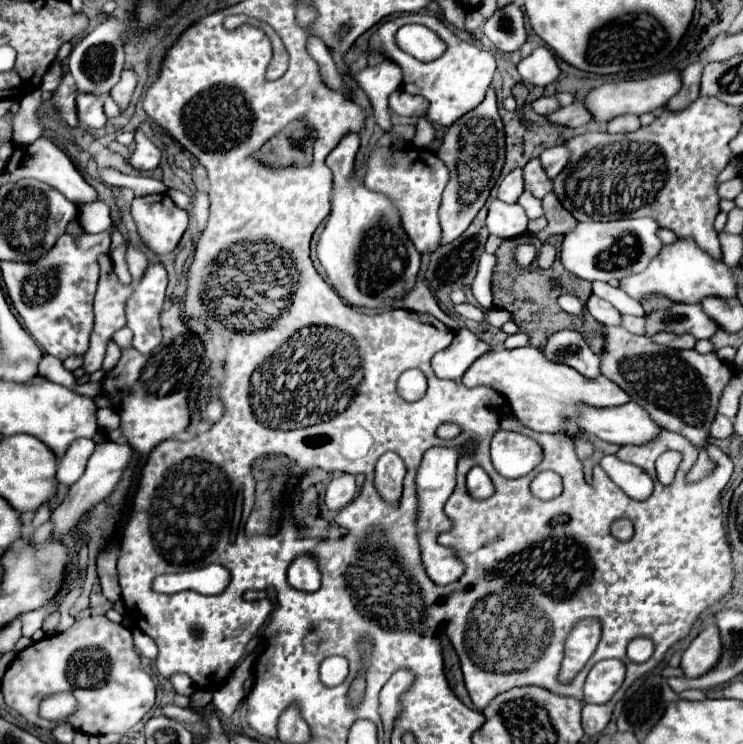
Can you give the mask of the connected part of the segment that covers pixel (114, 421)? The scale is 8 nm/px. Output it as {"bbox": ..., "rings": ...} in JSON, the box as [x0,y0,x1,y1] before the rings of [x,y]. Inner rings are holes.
{"bbox":[97,409,119,435],"rings":[[[97,409],[97,425],[103,435],[109,435],[119,427],[119,415],[111,409]]]}

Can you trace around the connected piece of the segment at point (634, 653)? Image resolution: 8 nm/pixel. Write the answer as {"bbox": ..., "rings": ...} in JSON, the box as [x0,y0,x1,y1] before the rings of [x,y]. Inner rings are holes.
{"bbox":[627,637,653,663],"rings":[[[637,637],[627,645],[627,657],[635,663],[645,663],[653,655],[653,641]]]}

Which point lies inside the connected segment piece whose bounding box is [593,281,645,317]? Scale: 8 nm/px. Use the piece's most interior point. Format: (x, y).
(621, 301)

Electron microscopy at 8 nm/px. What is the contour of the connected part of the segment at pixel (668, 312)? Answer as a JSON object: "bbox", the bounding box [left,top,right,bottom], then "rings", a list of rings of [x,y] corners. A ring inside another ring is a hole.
{"bbox":[645,305,719,339],"rings":[[[673,305],[645,315],[645,335],[653,337],[659,331],[675,335],[693,335],[695,339],[709,339],[719,327],[701,311],[701,305]]]}

